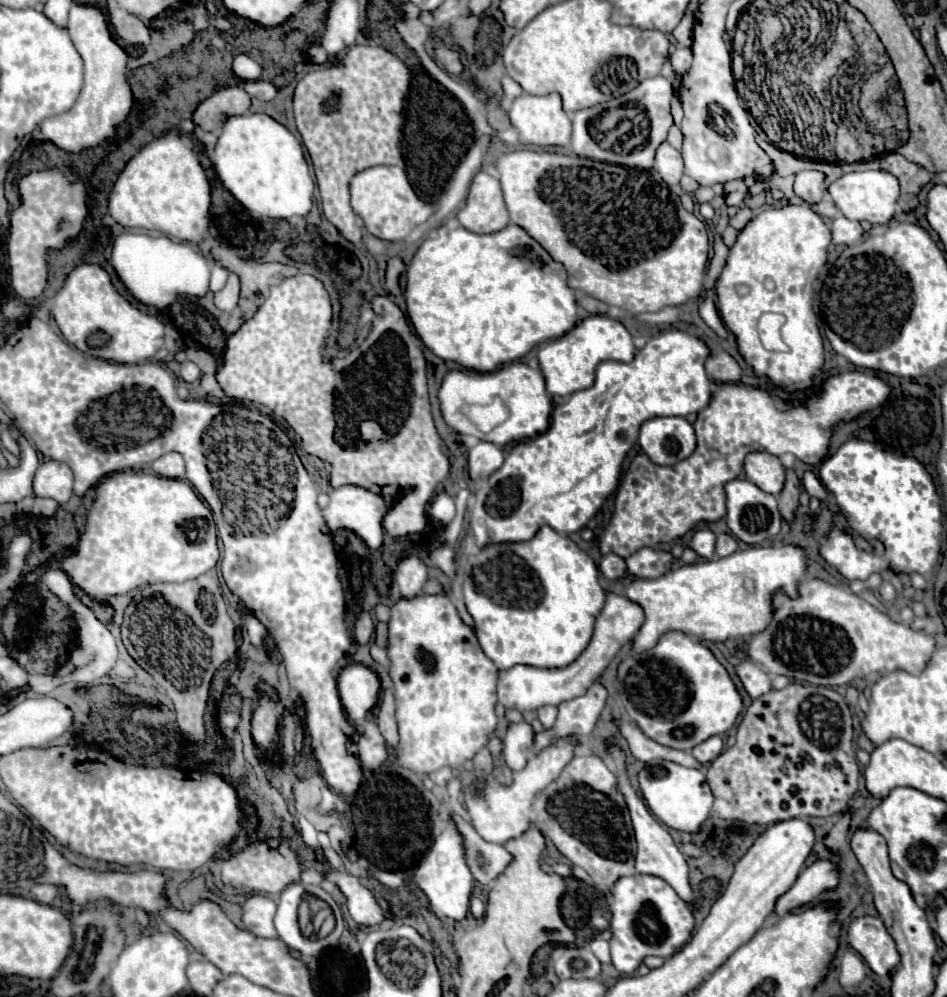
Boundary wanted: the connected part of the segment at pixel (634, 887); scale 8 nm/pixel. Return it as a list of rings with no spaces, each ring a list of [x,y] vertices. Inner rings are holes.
[[[635,874],[629,878],[619,878],[613,886],[609,930],[613,932],[613,940],[609,942],[613,966],[621,974],[633,974],[645,956],[669,958],[681,946],[685,946],[695,930],[695,920],[687,904],[665,880]]]

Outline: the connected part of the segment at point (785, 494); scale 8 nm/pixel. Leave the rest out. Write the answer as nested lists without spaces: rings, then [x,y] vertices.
[[[793,468],[785,470],[785,486],[779,494],[779,512],[785,520],[791,520],[795,514],[795,508],[799,504],[799,494],[801,494],[801,482],[795,474]]]

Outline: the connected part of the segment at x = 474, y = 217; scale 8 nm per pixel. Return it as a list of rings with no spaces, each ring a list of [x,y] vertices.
[[[479,172],[471,182],[471,192],[457,220],[475,234],[499,232],[509,224],[509,212],[503,202],[501,184],[487,172]]]

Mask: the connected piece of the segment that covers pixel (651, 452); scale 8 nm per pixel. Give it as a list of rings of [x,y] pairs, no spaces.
[[[651,418],[641,424],[639,446],[653,464],[671,466],[689,458],[697,440],[693,426],[685,418]]]

